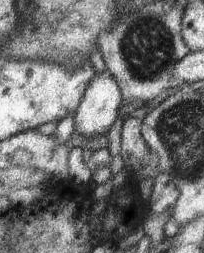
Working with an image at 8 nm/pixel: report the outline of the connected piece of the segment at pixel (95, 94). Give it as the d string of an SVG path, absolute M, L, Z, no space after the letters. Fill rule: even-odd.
M105 69L94 80L75 114L76 131L83 138L105 134L119 117L123 93L117 80Z

